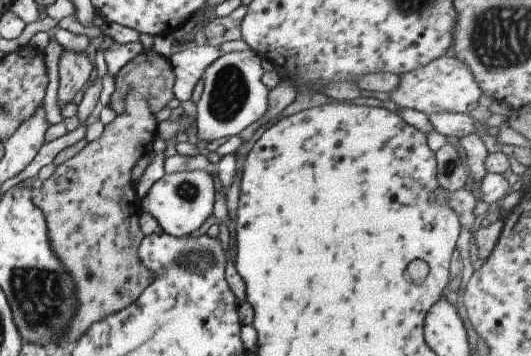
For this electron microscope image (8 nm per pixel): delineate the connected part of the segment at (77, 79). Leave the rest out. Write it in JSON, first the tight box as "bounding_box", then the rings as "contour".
{"bounding_box":[57,47,92,109],"contour":[[[64,47],[62,50],[57,60],[57,107],[59,109],[73,100],[77,90],[85,88],[92,67],[85,50],[79,53]]]}

